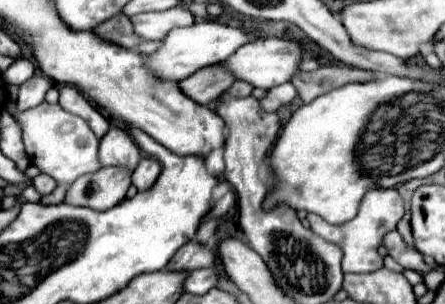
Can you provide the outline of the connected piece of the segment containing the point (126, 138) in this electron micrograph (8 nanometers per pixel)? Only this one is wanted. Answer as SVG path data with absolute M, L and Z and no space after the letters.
M119 127L109 129L109 133L101 139L99 145L99 161L101 165L117 165L135 169L141 159L141 149L131 139L131 135Z

